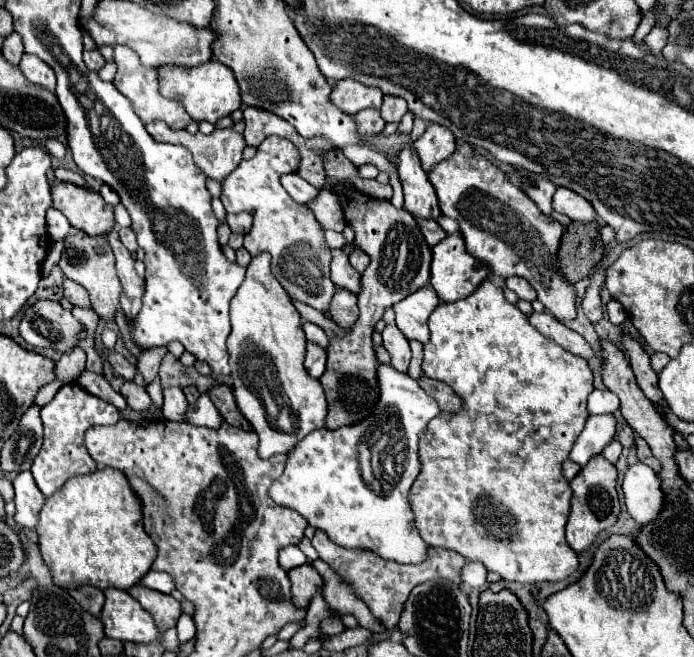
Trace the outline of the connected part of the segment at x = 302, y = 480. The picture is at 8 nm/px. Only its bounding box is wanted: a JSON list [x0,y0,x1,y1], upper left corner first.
[270,364,440,564]

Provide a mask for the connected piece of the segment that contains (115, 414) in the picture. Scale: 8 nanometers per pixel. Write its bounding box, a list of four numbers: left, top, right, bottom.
[30,382,120,498]

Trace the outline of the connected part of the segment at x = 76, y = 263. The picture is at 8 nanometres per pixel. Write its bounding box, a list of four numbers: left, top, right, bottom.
[60,230,122,320]

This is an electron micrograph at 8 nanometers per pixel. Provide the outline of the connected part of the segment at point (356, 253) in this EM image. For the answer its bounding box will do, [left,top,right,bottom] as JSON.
[348,248,370,272]

